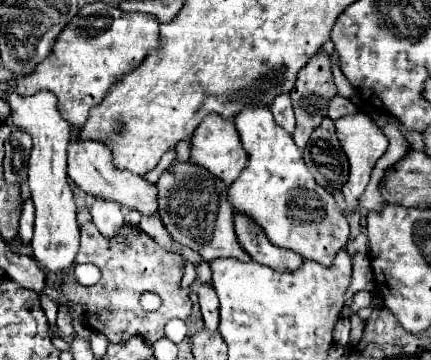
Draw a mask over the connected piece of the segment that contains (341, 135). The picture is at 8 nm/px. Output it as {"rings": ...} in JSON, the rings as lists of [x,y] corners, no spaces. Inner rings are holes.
{"rings":[[[357,114],[357,116],[343,116],[339,120],[335,120],[337,126],[337,138],[349,158],[349,180],[343,186],[343,196],[345,196],[345,204],[349,210],[357,210],[359,208],[359,198],[365,192],[365,186],[369,182],[371,170],[375,166],[375,162],[385,154],[387,150],[387,138],[381,132],[381,128],[365,114]]]}

